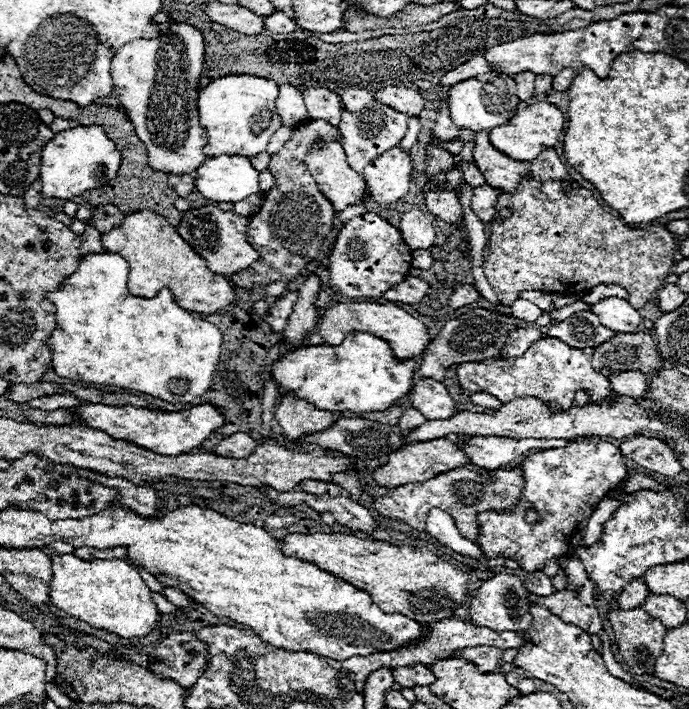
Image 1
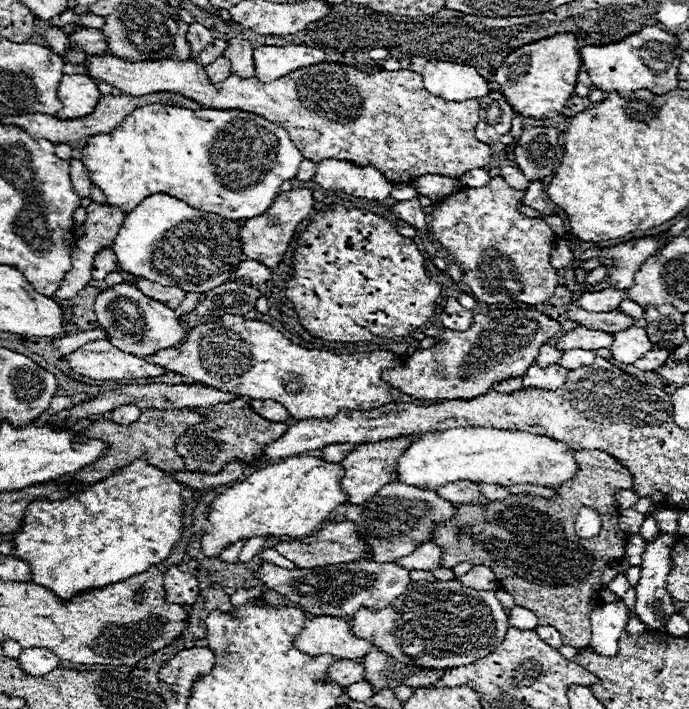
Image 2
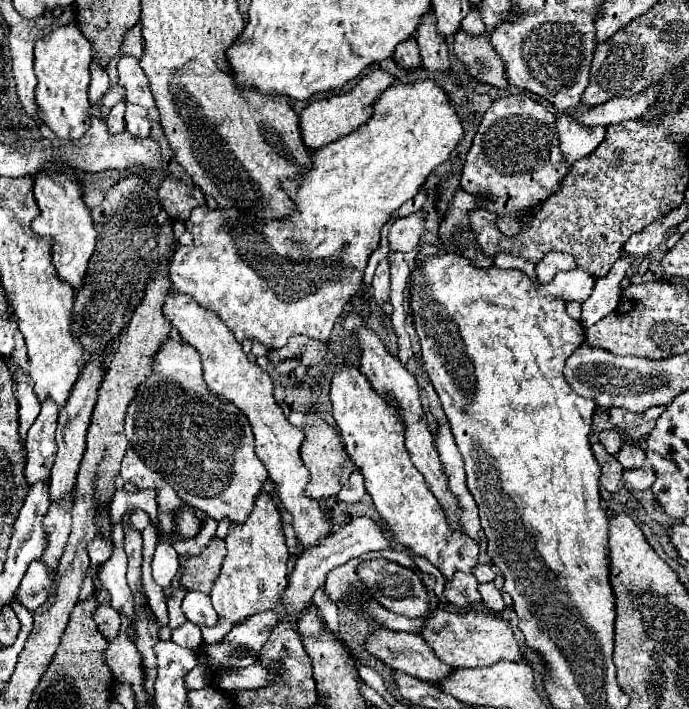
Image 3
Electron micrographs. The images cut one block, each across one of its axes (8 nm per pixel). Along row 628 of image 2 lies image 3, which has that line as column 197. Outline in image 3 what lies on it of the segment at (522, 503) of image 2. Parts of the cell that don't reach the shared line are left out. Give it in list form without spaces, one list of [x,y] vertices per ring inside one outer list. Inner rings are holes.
[[[214,538],[210,542],[210,546],[204,548],[204,552],[200,556],[180,558],[180,572],[182,572],[180,584],[186,590],[198,590],[198,592],[208,594],[212,590],[214,580],[220,574],[224,556],[226,556],[224,540]]]

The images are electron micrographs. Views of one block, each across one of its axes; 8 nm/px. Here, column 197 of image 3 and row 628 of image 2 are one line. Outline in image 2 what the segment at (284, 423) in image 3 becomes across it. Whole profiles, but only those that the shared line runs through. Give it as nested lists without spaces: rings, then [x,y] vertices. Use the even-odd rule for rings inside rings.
[[[314,616],[314,618],[306,620],[302,632],[294,638],[294,648],[298,648],[300,652],[306,652],[308,656],[330,654],[330,656],[336,656],[338,660],[358,660],[358,658],[366,656],[368,652],[372,652],[372,644],[352,636],[350,622],[334,618],[334,616]]]

